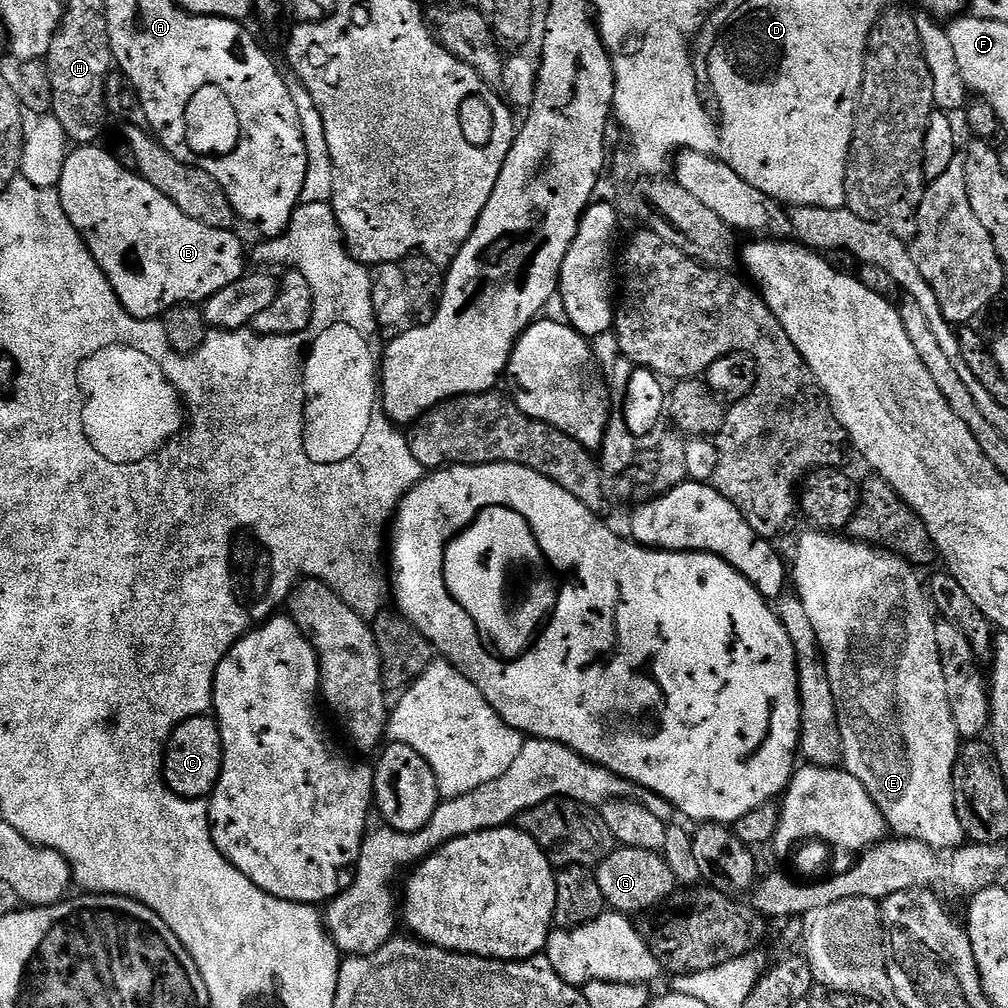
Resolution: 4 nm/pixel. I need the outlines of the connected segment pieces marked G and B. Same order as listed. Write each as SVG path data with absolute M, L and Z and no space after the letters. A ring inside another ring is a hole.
M617 846L602 863L596 865L594 871L598 886L602 886L605 905L621 914L644 912L652 907L655 909L663 905L678 888L674 874L660 852Z
M76 146L69 151L66 166L62 166L58 191L66 218L70 218L78 230L88 252L106 274L110 286L130 315L139 320L155 320L180 304L199 305L246 275L244 244L235 236L235 231L218 230L194 222L194 218L182 214L166 194L154 190L154 186L150 186L150 182L143 180L131 167L123 168L106 149L100 147Z

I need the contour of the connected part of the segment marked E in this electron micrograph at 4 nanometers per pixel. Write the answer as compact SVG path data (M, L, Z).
M808 530L808 533L796 544L796 565L793 568L791 565L790 580L791 583L792 580L796 583L795 591L802 605L806 606L807 617L814 626L817 641L820 643L820 649L828 667L830 686L834 686L834 698L838 706L838 727L842 729L843 767L854 778L858 778L862 786L866 786L870 798L874 798L878 810L882 810L886 818L889 829L897 837L917 840L937 850L955 850L966 840L962 822L958 822L958 810L954 806L954 786L952 785L954 762L960 752L962 737L954 726L954 714L950 714L950 698L946 698L946 678L942 674L942 658L938 654L938 641L934 639L934 630L938 620L934 615L929 593L922 580L920 584L920 576L916 572L919 571L904 557L883 546L873 546L859 540L845 538L840 534L829 534L824 530Z

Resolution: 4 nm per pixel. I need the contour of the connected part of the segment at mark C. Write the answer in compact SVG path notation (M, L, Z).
M211 715L195 716L189 720L183 720L175 730L172 737L164 749L164 783L174 794L185 796L188 800L199 800L211 797L216 788L216 783L222 770L222 738L220 737L220 727L216 725L215 719Z

